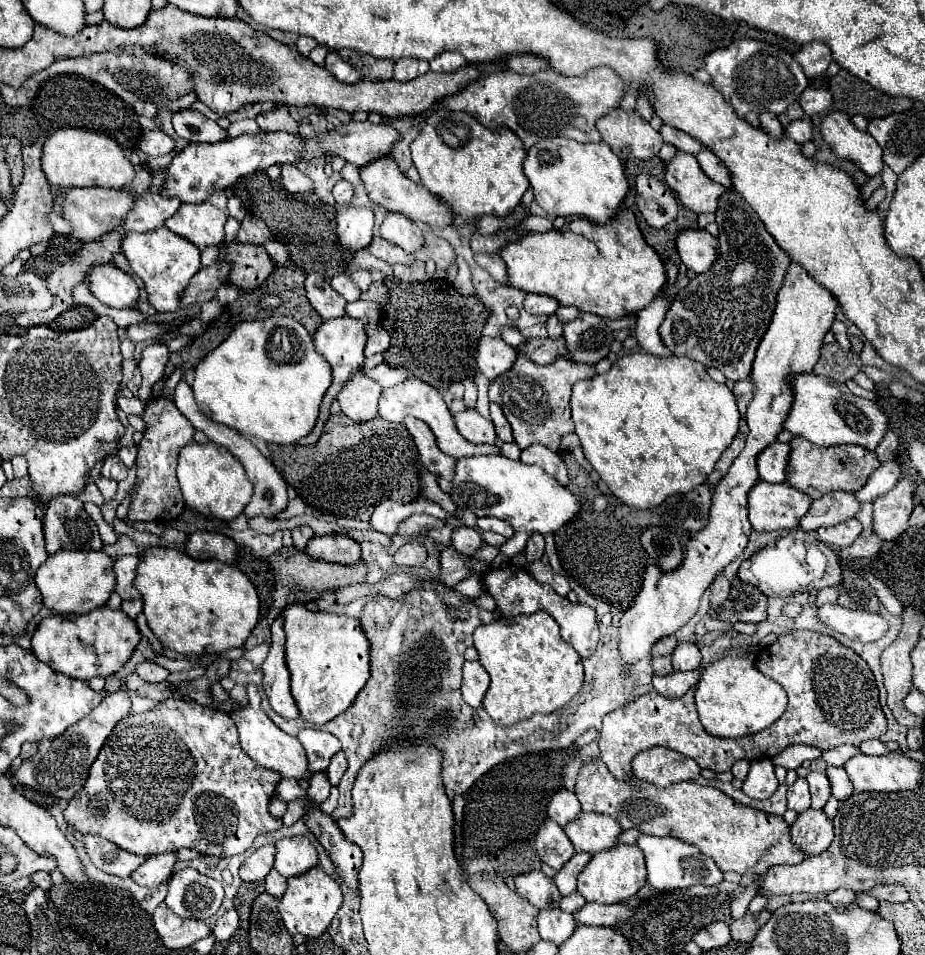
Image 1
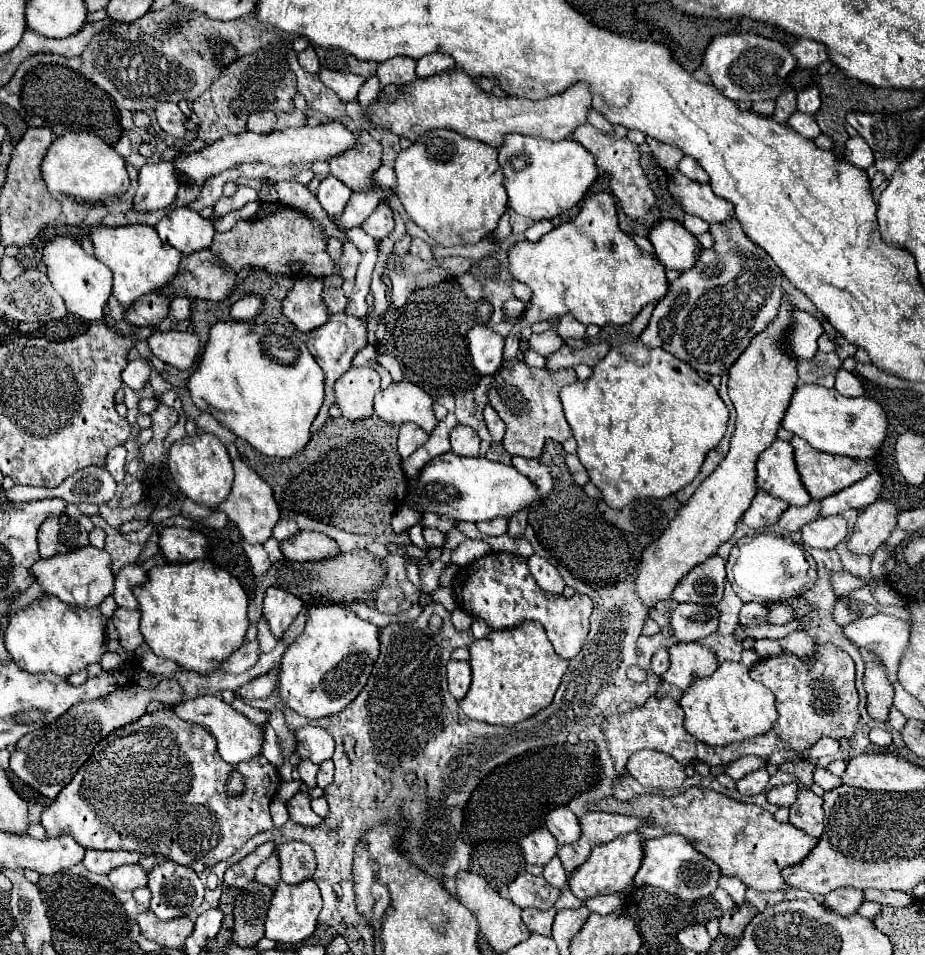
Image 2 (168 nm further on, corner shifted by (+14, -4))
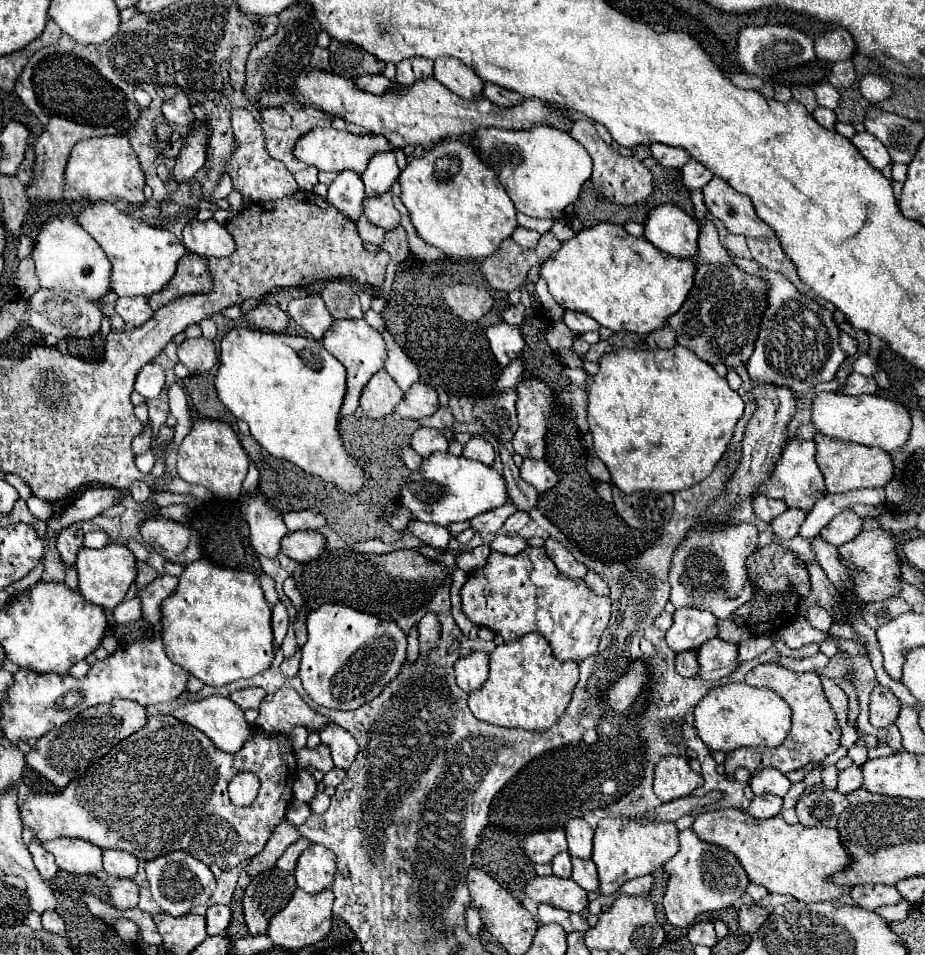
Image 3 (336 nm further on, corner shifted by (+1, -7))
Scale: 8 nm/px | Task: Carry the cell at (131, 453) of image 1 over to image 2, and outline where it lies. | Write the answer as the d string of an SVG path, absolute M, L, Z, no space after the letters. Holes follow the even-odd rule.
M118 445L114 447L108 457L106 457L106 469L110 471L110 475L114 477L116 483L122 483L124 481L124 475L126 475L126 447L124 445Z

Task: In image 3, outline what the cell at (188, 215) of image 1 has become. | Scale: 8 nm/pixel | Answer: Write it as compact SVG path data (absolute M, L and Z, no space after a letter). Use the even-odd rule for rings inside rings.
M191 220L183 228L183 244L189 252L205 258L229 256L235 250L235 242L223 224L215 220L199 222Z

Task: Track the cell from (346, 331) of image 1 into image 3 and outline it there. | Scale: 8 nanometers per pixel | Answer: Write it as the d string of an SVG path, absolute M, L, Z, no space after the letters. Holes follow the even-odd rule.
M363 318L361 320L335 320L331 324L331 328L325 332L321 344L325 346L325 350L329 354L333 354L347 370L347 394L345 394L345 400L343 400L343 406L341 406L341 416L349 416L357 410L359 406L359 396L361 396L361 390L365 388L367 380L383 368L385 364L385 342L381 338L381 334L371 328Z

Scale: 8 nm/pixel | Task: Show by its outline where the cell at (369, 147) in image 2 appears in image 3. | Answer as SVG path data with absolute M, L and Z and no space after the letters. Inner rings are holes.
M315 128L309 134L305 134L303 138L297 140L295 144L295 156L299 160L303 160L309 166L315 166L319 170L325 172L343 172L343 170L353 170L357 174L363 174L369 158L373 158L375 154L383 154L383 152L391 152L393 146L389 140L385 140L385 136L377 136L377 134L363 134L363 136L355 136L349 132L339 132L335 128Z

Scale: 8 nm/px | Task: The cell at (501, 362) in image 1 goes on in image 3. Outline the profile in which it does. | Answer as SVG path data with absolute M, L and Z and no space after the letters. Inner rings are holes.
M499 322L487 328L487 340L491 344L491 352L501 368L505 368L513 358L523 350L523 336L519 326L511 326L507 322Z

